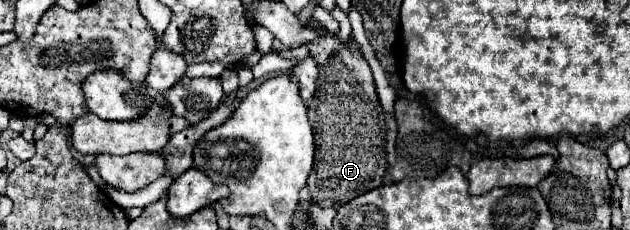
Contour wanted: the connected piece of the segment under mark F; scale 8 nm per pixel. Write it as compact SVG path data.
M314 18L306 22L306 28L318 28L318 32L322 32L318 40L306 44L320 70L318 88L308 102L308 118L314 132L316 154L306 186L312 202L322 208L332 208L384 184L388 126L376 94L372 70L354 36L350 36L348 42L342 42L338 34L328 32Z

